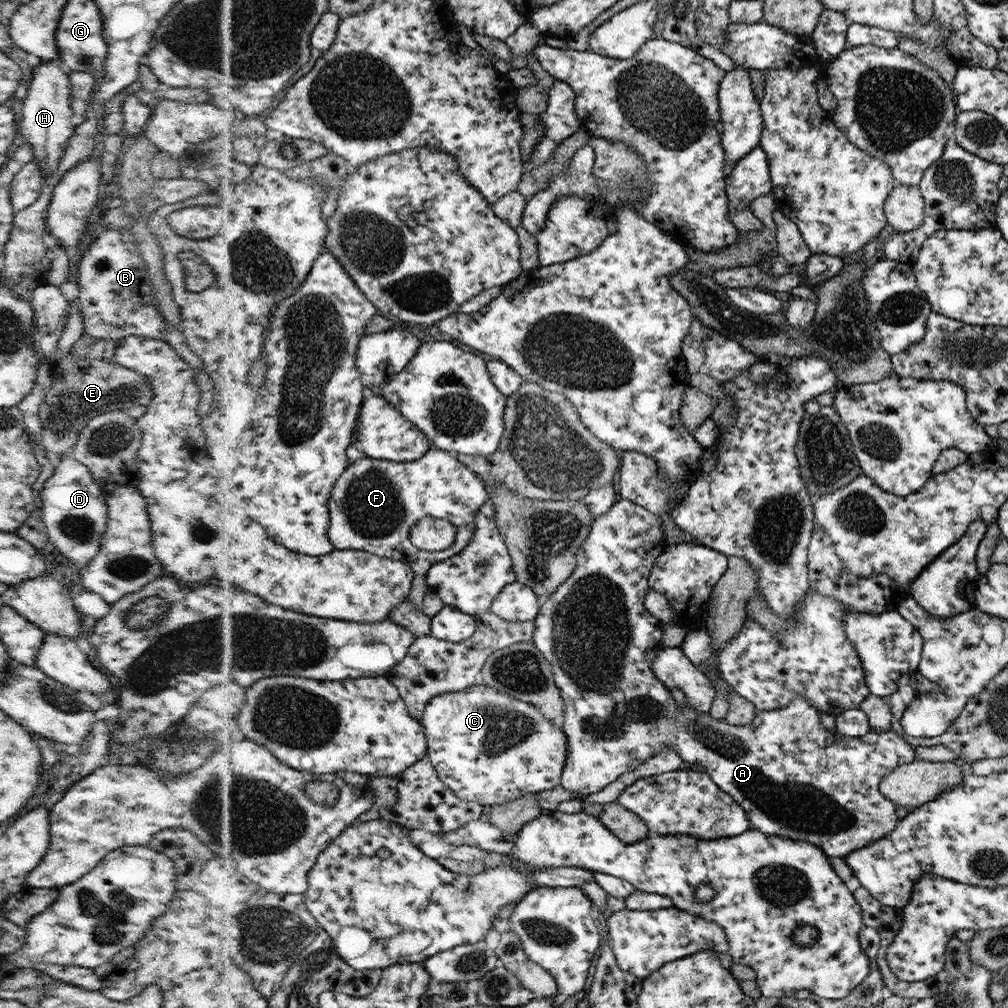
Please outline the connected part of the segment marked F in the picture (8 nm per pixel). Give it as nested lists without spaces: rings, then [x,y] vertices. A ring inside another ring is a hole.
[[[444,449],[429,450],[424,458],[414,462],[396,462],[386,459],[365,457],[350,465],[333,488],[330,497],[331,531],[330,538],[340,550],[365,550],[394,560],[412,562],[425,558],[432,563],[442,562],[460,554],[469,546],[476,534],[476,516],[482,505],[490,500],[490,491],[479,475],[455,454]],[[435,516],[446,518],[458,527],[454,546],[438,552],[422,551],[411,542],[411,532],[425,518]]]

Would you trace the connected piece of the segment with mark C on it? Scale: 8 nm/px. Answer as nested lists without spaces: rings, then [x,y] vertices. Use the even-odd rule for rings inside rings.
[[[486,685],[441,694],[431,701],[422,719],[429,735],[428,758],[439,770],[442,781],[462,800],[483,806],[500,805],[522,795],[538,794],[561,785],[568,756],[568,735],[562,725],[550,722],[538,708]]]

